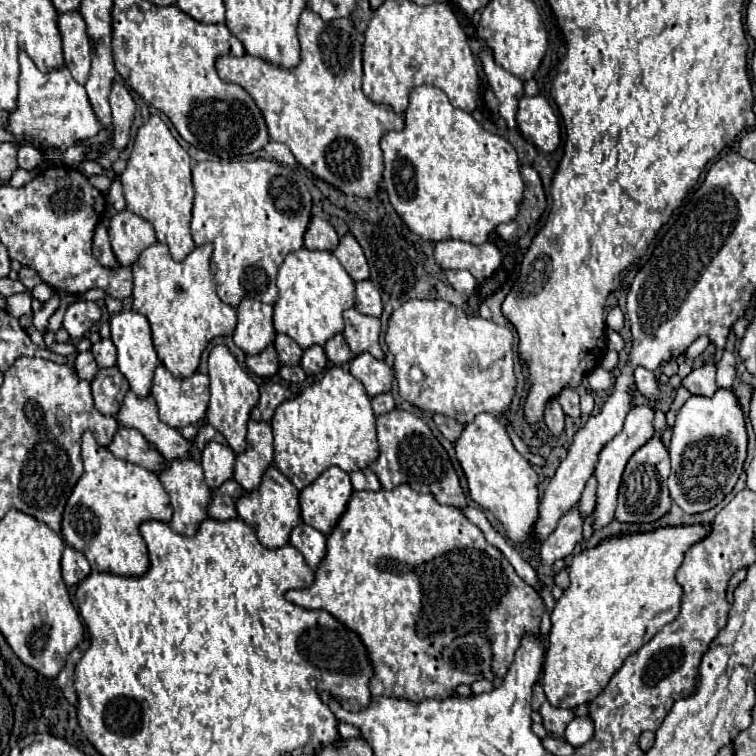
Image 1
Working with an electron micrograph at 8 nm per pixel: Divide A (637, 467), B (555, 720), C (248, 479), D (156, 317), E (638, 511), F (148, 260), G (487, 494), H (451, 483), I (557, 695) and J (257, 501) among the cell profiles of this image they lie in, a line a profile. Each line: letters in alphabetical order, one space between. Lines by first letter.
A E
B
C
D F
G
H
I
J

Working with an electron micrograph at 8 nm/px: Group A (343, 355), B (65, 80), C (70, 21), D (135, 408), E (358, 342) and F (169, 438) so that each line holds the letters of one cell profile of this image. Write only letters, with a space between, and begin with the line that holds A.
A
B
C
D F
E

